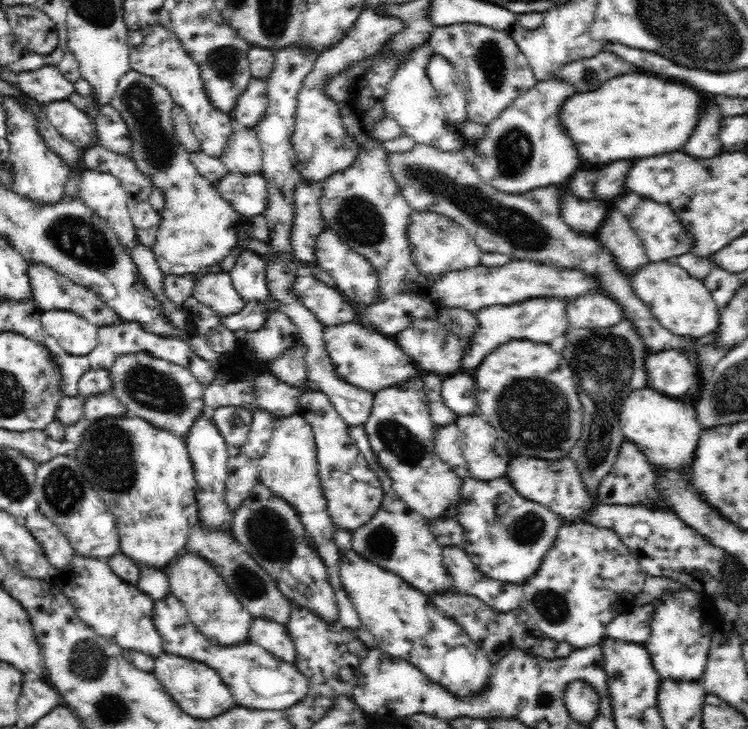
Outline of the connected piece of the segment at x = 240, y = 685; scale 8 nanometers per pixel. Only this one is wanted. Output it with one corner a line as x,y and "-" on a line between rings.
168,593
154,602
154,625
162,639
163,652
194,658
208,666
222,670
224,684
232,688
236,705
256,710
282,710
296,706
308,692
308,679
295,664
276,658
271,652
248,640
238,646
222,646
208,640
189,619
182,601

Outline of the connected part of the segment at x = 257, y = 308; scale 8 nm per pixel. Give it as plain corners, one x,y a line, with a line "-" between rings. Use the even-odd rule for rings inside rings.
270,300
270,302
248,301
247,306
239,314
220,316
220,322
235,333
260,330
281,306
276,300

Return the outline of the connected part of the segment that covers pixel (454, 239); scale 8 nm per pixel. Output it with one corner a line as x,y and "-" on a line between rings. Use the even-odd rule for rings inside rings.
412,212
408,234
414,250
416,267
433,282
448,272
464,270
484,263
485,255
476,245
476,241
463,226
447,216
435,212

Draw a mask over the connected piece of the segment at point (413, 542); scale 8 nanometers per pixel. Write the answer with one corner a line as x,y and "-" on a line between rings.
350,426
348,428
350,437
364,455
369,467
377,474
382,483
384,496
376,514
366,525
360,526
352,533
352,549
364,559
372,561
376,565
390,572
396,573
404,581
410,583
414,588
421,590
424,594
438,594
438,592
454,593
452,577
442,560
441,547
430,530
429,520
421,516
419,512
412,511
403,500
396,495
392,488
391,479
385,470
378,464
378,459
372,451
368,435
362,426

